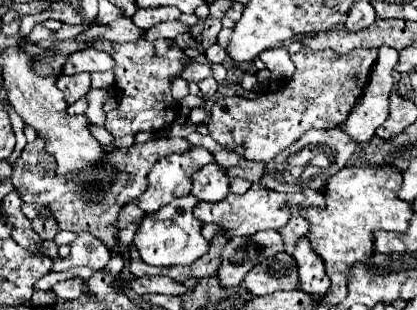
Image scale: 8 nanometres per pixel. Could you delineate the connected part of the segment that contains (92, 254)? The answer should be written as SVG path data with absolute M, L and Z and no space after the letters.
M87 231L77 233L77 239L71 241L69 247L71 247L71 253L68 257L52 260L53 271L63 271L69 267L89 267L89 269L97 271L97 269L105 267L105 263L111 259L107 247Z

